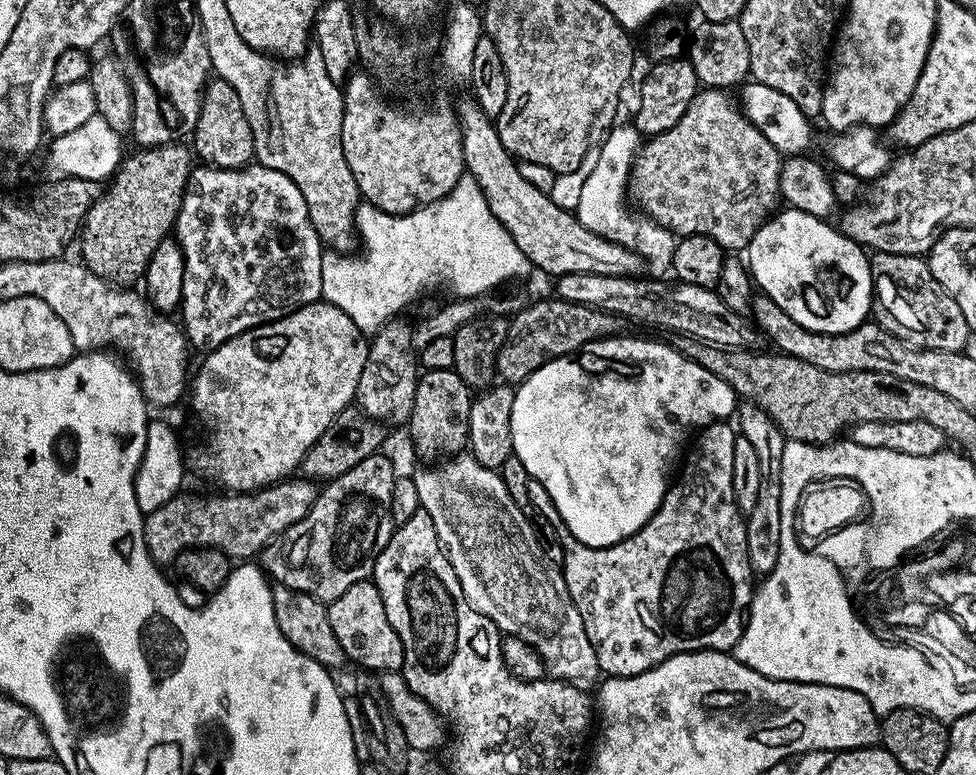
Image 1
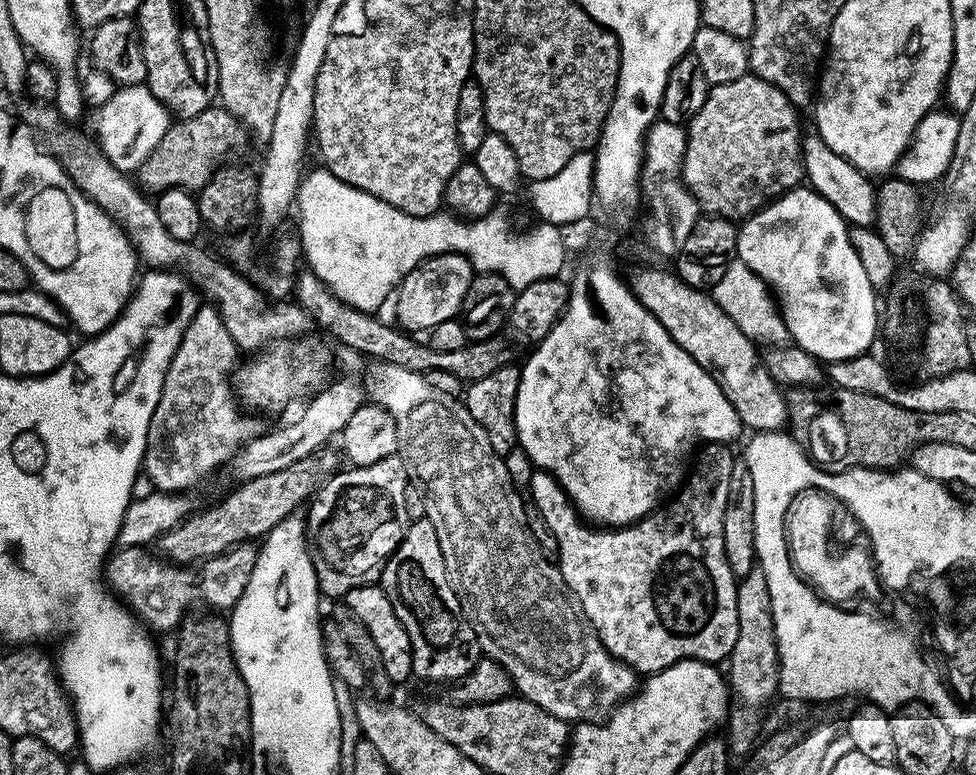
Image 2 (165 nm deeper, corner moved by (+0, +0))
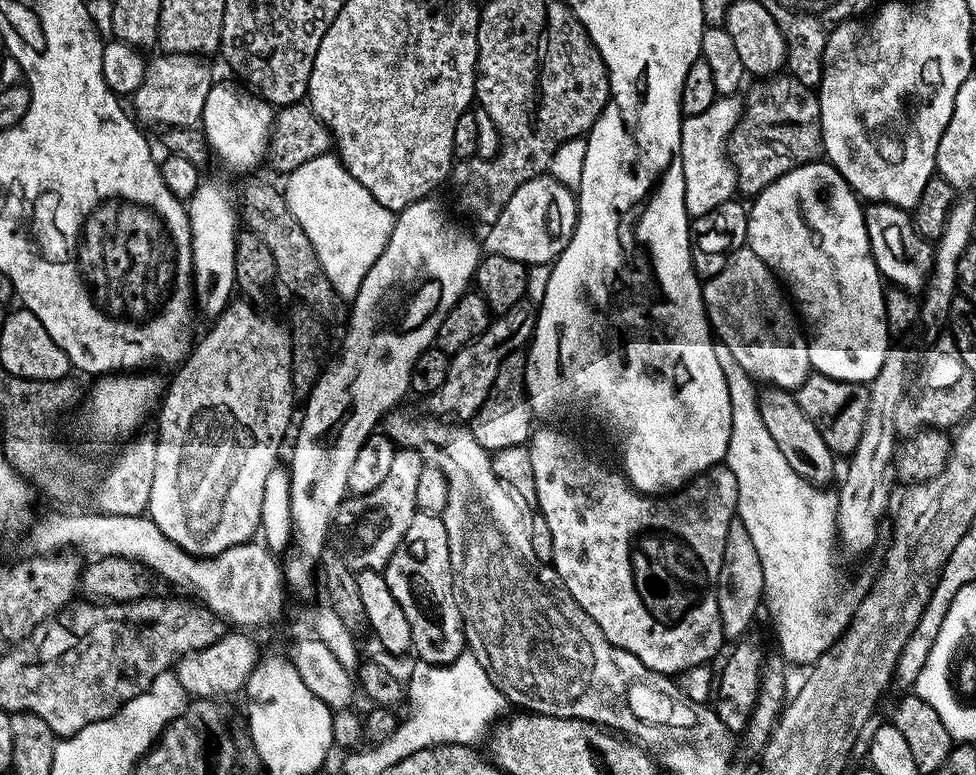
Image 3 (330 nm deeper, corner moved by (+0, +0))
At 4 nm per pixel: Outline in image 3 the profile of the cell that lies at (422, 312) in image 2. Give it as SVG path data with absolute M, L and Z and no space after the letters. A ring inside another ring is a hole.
M550 174L528 179L511 195L494 223L487 225L488 233L482 236L483 251L497 252L502 258L514 258L529 266L551 265L574 234L577 211L578 200L573 189L562 186Z

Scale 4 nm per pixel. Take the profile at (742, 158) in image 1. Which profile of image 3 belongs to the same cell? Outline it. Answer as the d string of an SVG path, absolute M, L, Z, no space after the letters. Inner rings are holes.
M787 74L760 78L755 83L748 97L743 97L740 120L728 139L728 156L736 168L738 192L747 198L756 197L782 174L817 163L824 156L819 95Z

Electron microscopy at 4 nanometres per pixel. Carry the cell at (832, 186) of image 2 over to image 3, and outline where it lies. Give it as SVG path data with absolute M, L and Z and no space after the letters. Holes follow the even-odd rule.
M872 202L864 208L864 225L872 257L881 277L889 285L902 288L906 292L923 293L933 264L934 248L916 229L913 217L905 209L893 204Z

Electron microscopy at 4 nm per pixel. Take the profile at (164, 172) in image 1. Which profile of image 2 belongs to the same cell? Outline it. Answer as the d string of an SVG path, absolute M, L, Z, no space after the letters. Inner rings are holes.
M213 106L202 110L202 114L177 119L169 123L166 134L162 134L162 142L158 142L150 158L142 162L138 169L139 183L152 194L159 194L168 188L184 188L196 194L227 161L224 159L242 151L248 140L250 141L250 133L247 127L222 106Z

